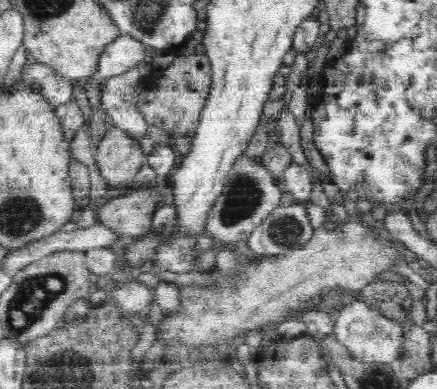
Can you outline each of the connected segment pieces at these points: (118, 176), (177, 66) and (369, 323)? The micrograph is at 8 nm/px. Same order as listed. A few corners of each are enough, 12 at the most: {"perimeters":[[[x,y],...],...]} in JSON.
{"perimeters":[[[116,126],[95,145],[106,190],[134,182],[140,145]],[[177,55],[130,94],[148,126],[193,139],[208,55]],[[352,300],[332,334],[352,359],[390,364],[404,356],[400,321]]]}

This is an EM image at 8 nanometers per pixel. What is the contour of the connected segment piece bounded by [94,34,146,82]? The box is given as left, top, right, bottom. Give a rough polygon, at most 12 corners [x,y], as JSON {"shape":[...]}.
{"shape":[[131,35],[109,43],[94,76],[101,82],[120,76],[146,58]]}

